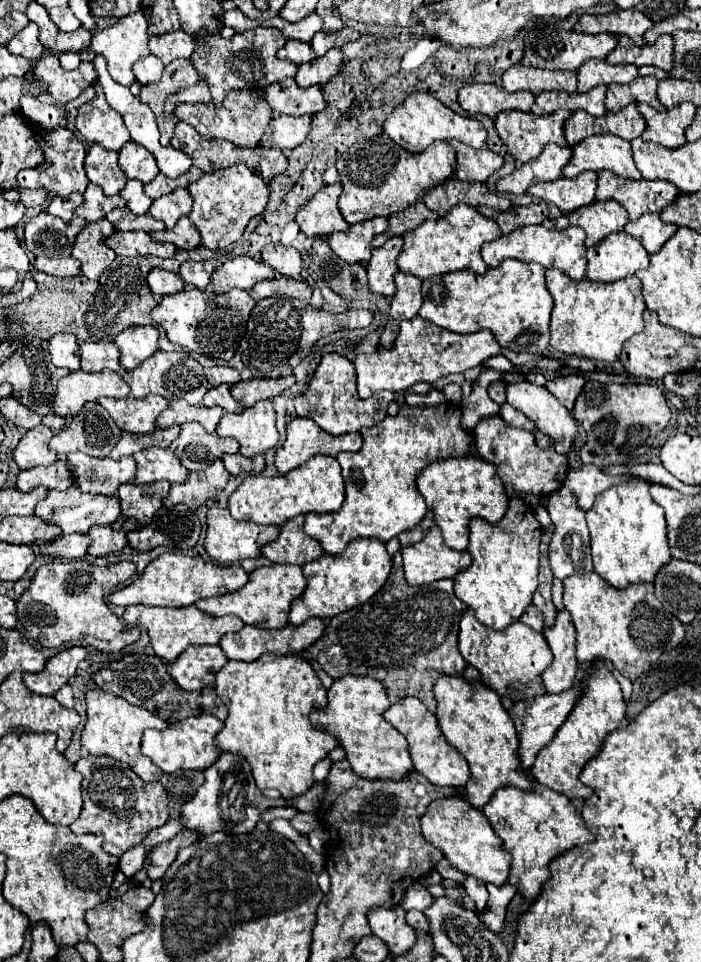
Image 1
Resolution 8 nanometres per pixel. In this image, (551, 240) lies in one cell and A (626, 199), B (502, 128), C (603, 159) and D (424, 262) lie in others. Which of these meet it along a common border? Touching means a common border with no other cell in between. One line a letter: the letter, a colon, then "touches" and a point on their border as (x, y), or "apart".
A: apart
B: apart
C: apart
D: touches (481, 247)

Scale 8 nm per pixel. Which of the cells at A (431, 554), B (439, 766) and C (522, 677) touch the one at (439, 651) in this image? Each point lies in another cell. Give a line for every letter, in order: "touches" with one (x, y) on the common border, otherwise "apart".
A: touches (417, 585)
B: touches (418, 699)
C: touches (457, 639)

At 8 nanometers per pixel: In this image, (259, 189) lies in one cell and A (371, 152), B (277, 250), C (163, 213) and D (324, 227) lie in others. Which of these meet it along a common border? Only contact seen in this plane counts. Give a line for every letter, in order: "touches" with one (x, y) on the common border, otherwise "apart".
A: apart
B: apart
C: touches (192, 200)
D: apart

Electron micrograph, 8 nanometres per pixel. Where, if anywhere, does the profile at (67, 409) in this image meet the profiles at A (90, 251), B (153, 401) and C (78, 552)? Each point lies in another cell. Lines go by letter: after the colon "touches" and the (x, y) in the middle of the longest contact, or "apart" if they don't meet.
A: apart
B: touches (114, 397)
C: apart

